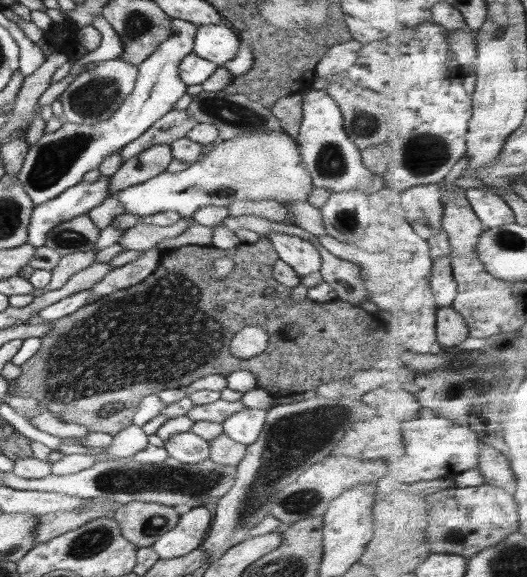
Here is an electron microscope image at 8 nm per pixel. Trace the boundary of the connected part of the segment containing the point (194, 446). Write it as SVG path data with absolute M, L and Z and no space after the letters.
M192 432L174 434L164 445L169 457L185 464L198 464L210 458L209 442Z

